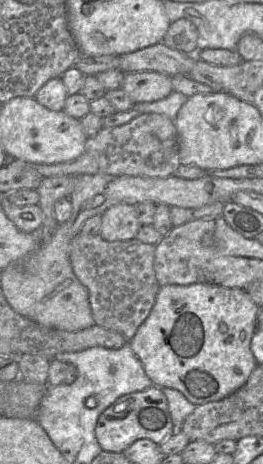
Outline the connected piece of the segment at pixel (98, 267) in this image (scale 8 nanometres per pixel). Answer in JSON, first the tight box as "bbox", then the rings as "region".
{"bbox":[69,234,160,341],"region":[[[100,234],[76,235],[69,248],[73,273],[87,288],[94,324],[121,334],[130,341],[155,303],[160,285],[154,272],[155,245],[134,238],[107,241]]]}

